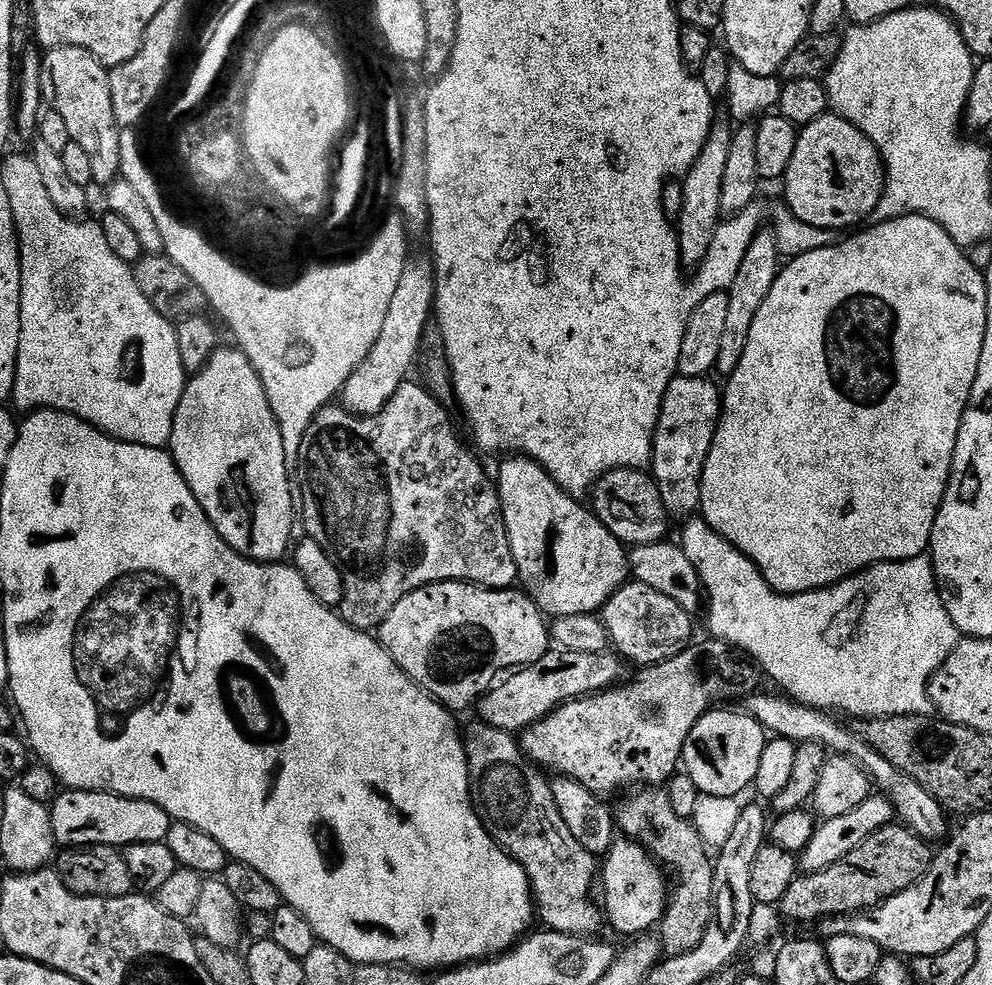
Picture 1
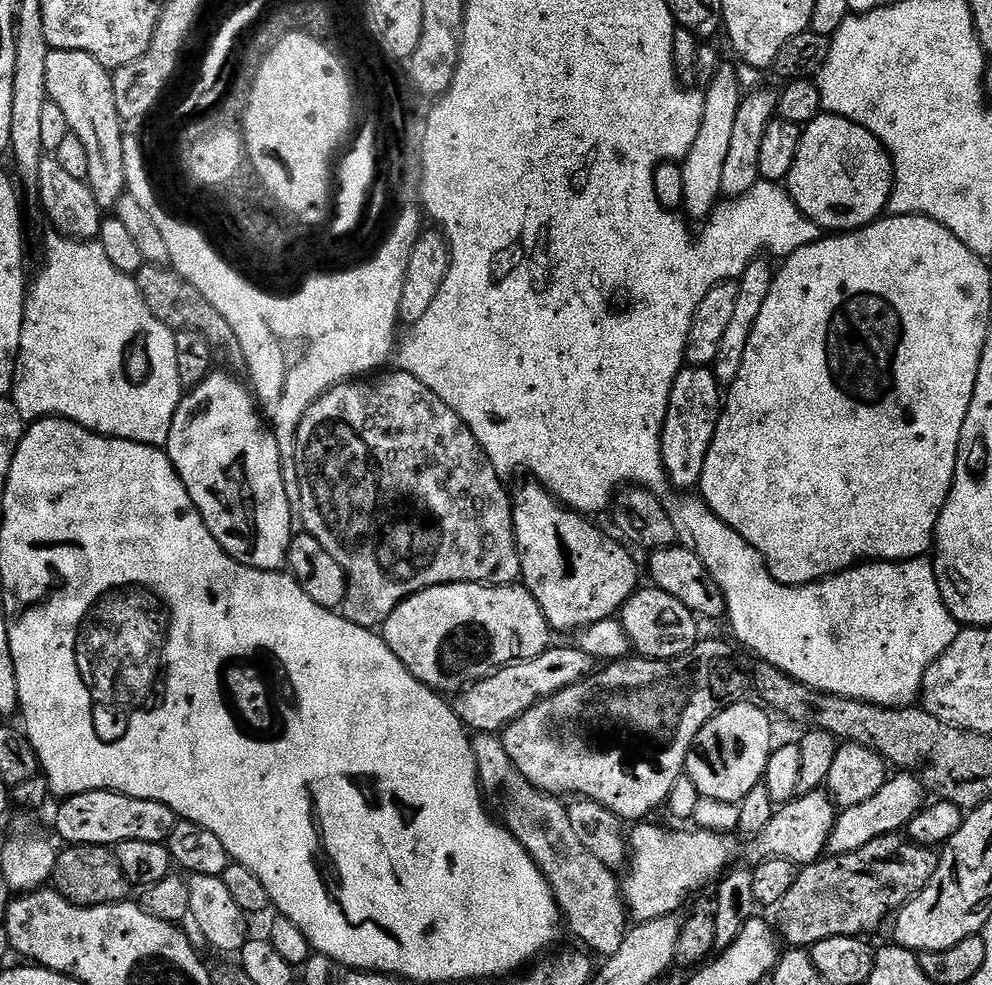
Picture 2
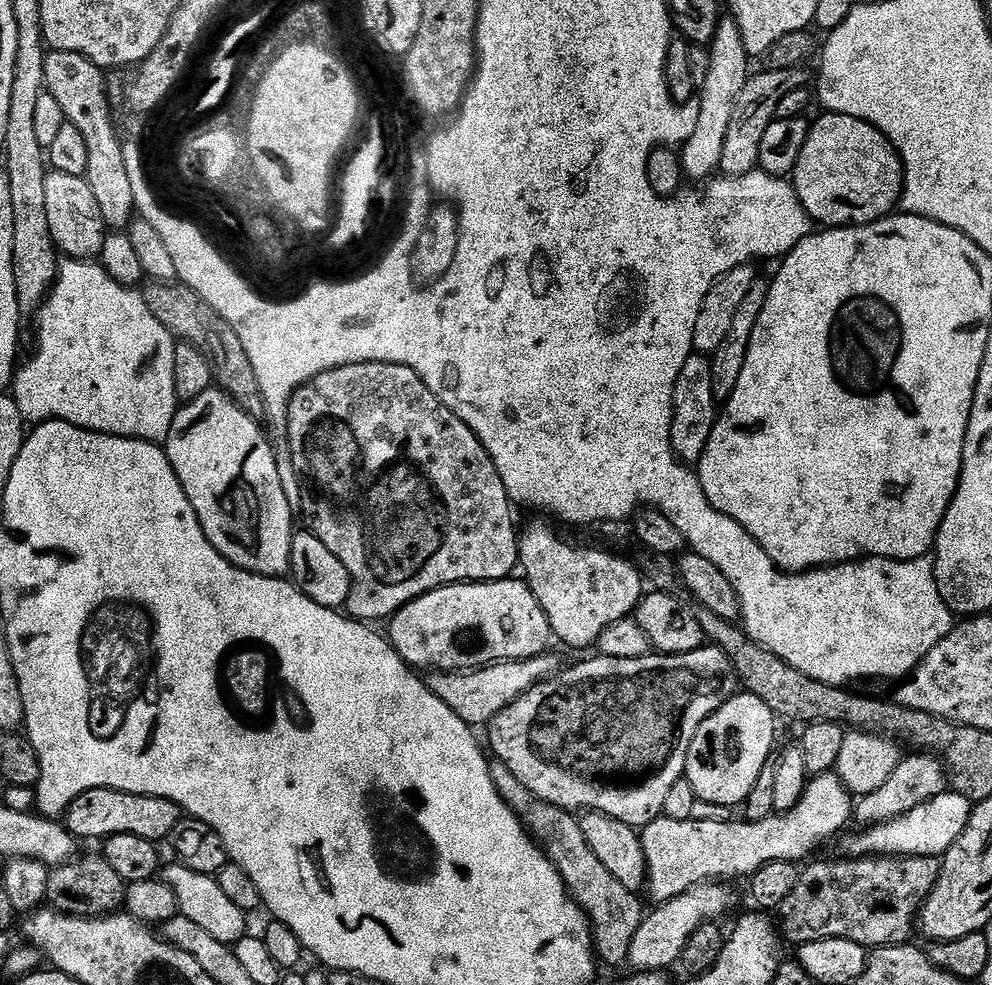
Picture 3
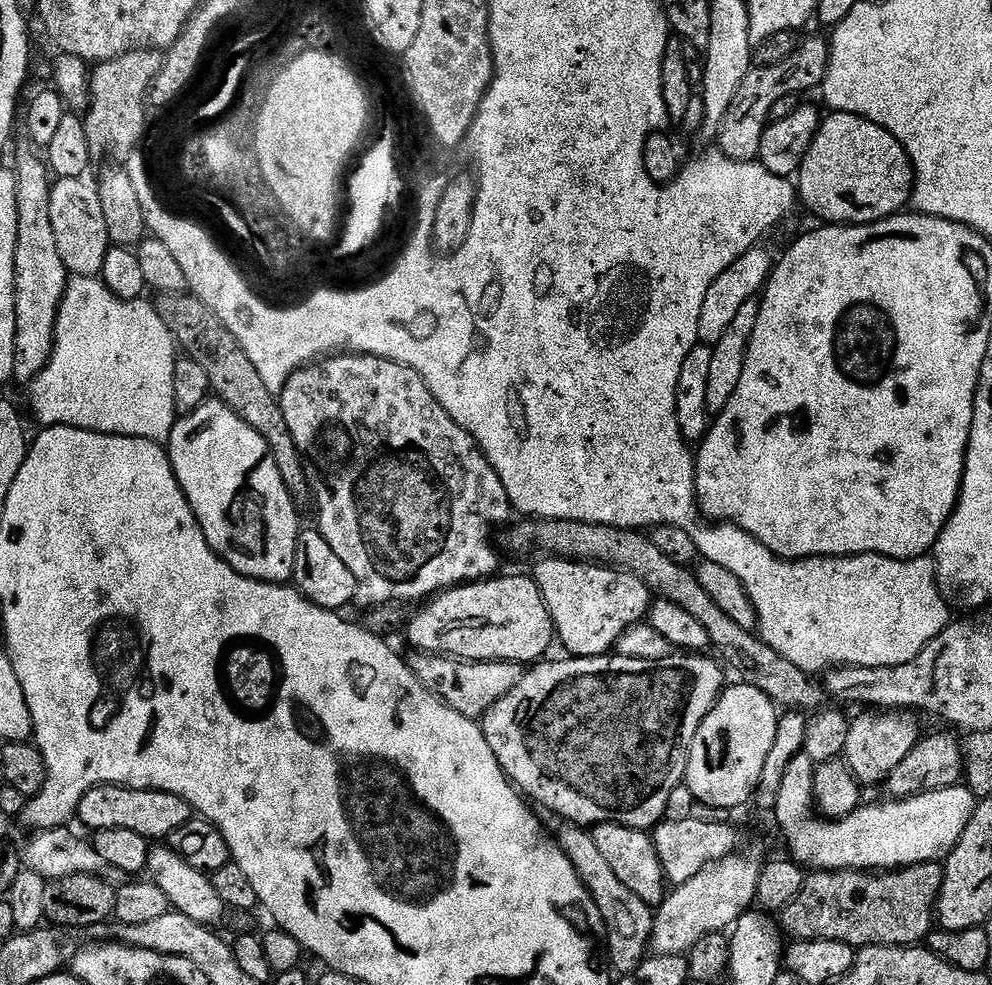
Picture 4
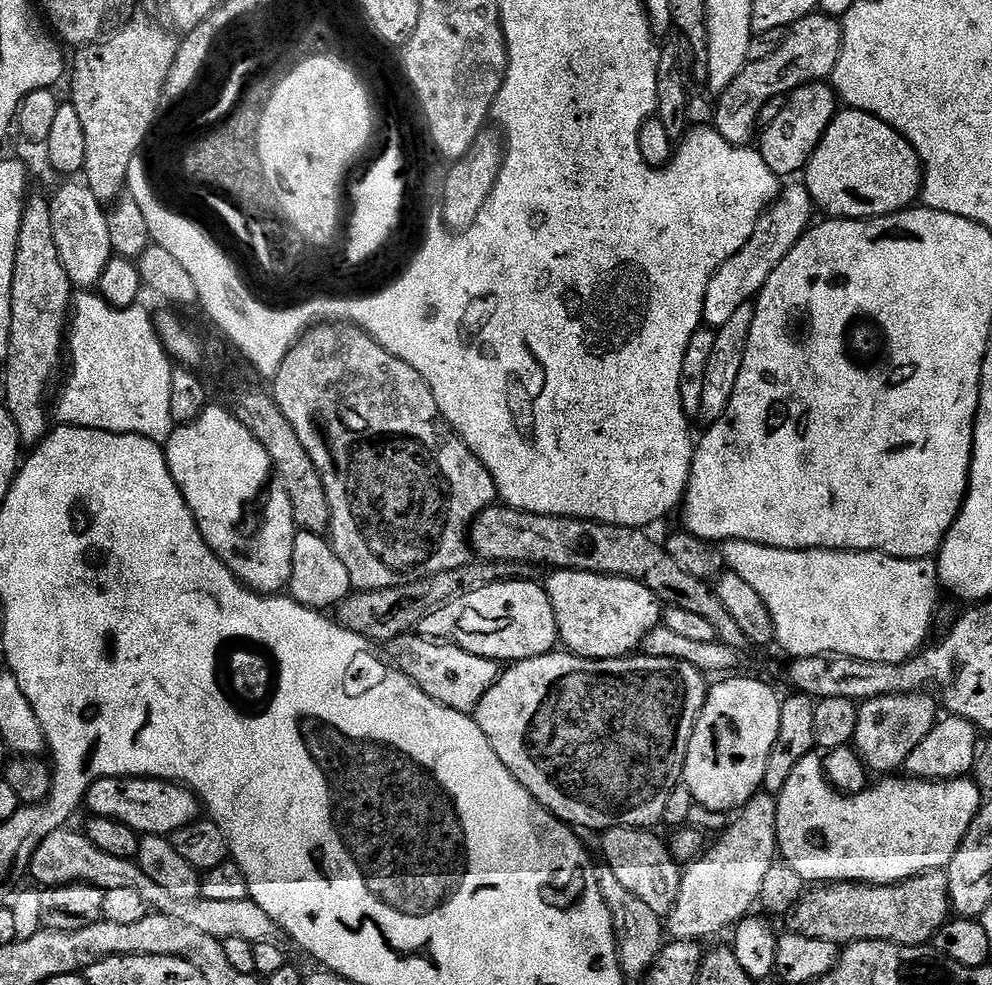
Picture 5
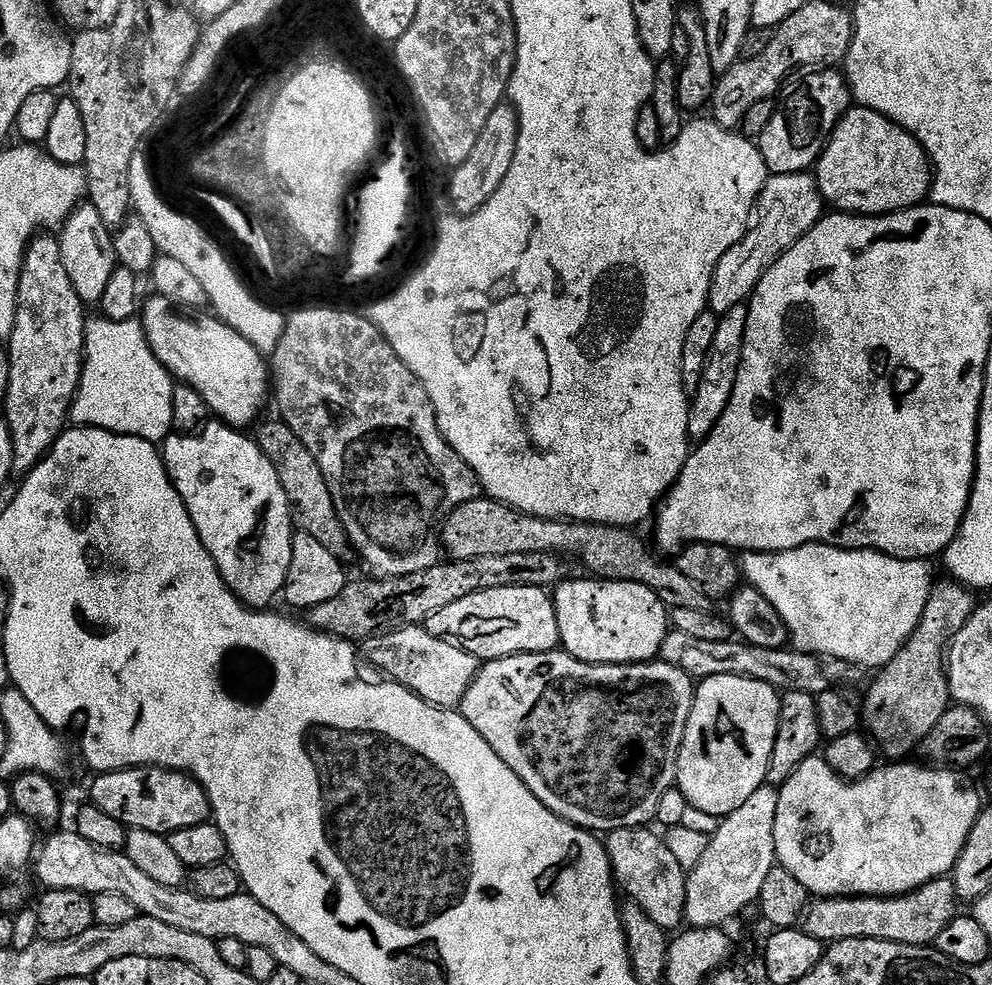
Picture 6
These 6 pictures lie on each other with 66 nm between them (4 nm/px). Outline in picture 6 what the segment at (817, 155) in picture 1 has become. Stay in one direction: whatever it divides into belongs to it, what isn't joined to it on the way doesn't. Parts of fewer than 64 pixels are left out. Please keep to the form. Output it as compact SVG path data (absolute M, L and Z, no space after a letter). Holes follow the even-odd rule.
M859 106L849 108L832 131L824 153L814 165L814 175L825 205L854 216L883 216L889 212L901 212L903 208L915 208L929 199L932 190L932 162L918 138L890 118Z

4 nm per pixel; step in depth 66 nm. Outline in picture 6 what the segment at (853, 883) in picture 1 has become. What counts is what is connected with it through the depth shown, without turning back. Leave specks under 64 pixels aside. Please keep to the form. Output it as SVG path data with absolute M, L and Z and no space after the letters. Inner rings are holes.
M951 875L939 876L926 882L921 888L904 892L901 896L822 896L813 899L804 914L802 928L814 938L825 942L835 942L846 938L874 938L926 948L935 945L938 934L942 934L942 930L946 930L946 926L954 922L958 914L956 904L960 903L961 898L956 892L955 879Z

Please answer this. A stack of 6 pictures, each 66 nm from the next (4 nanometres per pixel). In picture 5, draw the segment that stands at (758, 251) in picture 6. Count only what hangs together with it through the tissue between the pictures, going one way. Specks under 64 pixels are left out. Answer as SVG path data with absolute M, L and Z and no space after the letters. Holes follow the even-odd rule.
M792 182L785 192L781 191L776 200L768 207L764 217L758 222L750 242L734 254L717 272L712 273L710 282L704 289L704 319L707 327L715 330L726 326L726 321L738 310L738 306L751 304L760 295L762 286L766 286L766 278L774 274L778 262L790 254L790 250L803 238L813 223L814 205L808 189L803 183Z

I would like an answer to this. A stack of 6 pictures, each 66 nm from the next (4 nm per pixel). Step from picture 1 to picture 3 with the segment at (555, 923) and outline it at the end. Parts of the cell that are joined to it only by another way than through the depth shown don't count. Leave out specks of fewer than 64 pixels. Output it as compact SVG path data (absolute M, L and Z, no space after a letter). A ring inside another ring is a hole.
M493 763L490 769L498 794L512 807L512 813L528 829L529 836L544 849L573 900L588 916L595 955L603 963L605 960L608 964L623 965L628 958L631 939L638 932L646 915L646 908L640 905L641 897L626 890L626 886L622 886L622 882L618 882L618 878L614 878L614 874L610 874L610 870L602 866L602 861L594 855L594 850L590 850L590 845L580 829L579 819L573 813L547 804L545 800L530 794L530 790L526 790L526 786L522 786L522 782L518 782L518 778L514 778L514 774L510 774L504 764Z

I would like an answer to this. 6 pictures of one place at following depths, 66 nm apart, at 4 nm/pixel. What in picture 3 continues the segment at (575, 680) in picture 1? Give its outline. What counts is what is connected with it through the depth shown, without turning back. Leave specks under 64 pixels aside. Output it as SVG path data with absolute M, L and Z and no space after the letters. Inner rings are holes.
M552 655L534 656L530 660L501 660L499 664L486 664L483 668L462 672L433 671L426 683L439 700L446 702L446 706L450 706L450 710L462 718L462 722L469 726L487 726L500 711L510 706L510 702L526 694L535 684L561 671L562 663Z

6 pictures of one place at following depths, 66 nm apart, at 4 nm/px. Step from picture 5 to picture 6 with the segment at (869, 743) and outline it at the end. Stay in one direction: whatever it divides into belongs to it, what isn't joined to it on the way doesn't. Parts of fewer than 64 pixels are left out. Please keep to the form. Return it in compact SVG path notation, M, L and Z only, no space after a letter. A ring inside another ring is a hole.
M944 578L944 581L933 583L932 593L926 602L926 610L922 610L920 624L910 634L910 638L898 650L893 660L879 669L876 681L872 684L868 696L862 700L862 724L870 733L871 739L878 745L879 751L888 755L888 758L908 758L912 751L919 749L923 740L938 726L942 714L946 714L952 700L952 692L948 689L948 673L946 671L946 653L952 639L966 626L974 611L972 604L973 593L963 584L956 583L951 578Z

